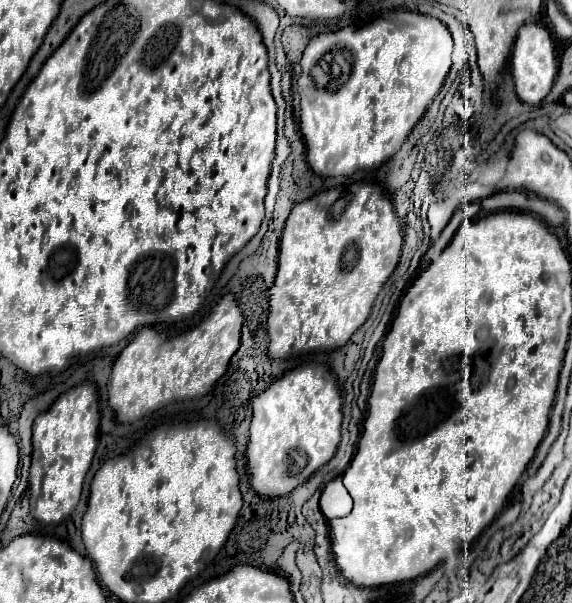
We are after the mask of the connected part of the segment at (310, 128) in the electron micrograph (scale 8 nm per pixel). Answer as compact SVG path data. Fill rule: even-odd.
M388 10L378 20L370 22L362 28L348 26L348 28L342 28L338 32L318 34L316 38L312 38L312 42L306 46L304 56L300 60L302 76L298 80L300 134L302 134L302 140L306 144L306 160L312 168L312 172L318 174L318 176L350 176L358 170L368 170L368 168L382 166L384 162L388 162L400 150L402 142L406 140L410 130L416 126L416 122L422 118L422 114L426 112L432 98L440 92L440 88L442 88L442 84L444 84L444 80L450 72L450 66L452 66L452 54L454 54L454 38L452 38L450 30L446 28L446 24L442 24L438 18L424 16L424 14L418 14L418 12L408 12L408 10Z

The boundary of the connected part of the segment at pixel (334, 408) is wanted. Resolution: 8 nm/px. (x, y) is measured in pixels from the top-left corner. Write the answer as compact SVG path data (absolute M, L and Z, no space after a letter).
M308 364L274 380L256 400L248 436L248 470L256 494L280 498L304 484L336 452L340 442L342 398L326 366Z

